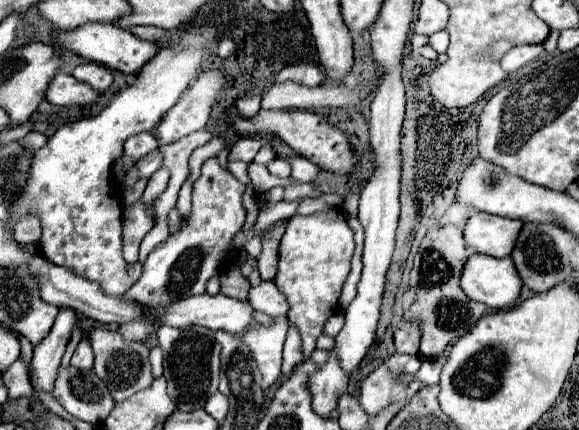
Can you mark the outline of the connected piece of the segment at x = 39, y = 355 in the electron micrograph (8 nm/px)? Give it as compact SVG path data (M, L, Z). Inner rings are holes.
M60 307L56 321L52 325L52 331L44 337L42 343L34 347L34 387L40 387L44 391L52 391L52 383L56 379L56 371L60 365L60 359L66 351L66 345L70 341L70 333L78 321L76 311L70 307Z

